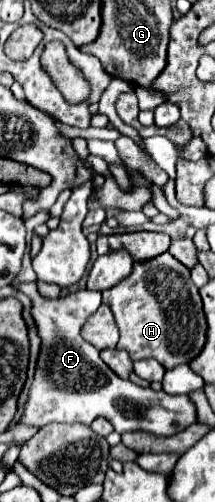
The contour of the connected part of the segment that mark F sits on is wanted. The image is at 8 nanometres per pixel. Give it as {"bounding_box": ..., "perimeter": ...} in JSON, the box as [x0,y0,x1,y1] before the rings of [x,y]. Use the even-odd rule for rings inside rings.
{"bounding_box":[19,283,195,437],"perimeter":[[[25,283],[19,287],[25,295],[31,299],[31,315],[37,327],[37,335],[41,337],[41,351],[37,357],[37,369],[33,377],[33,385],[29,389],[21,421],[19,425],[31,425],[31,427],[43,427],[47,423],[83,423],[91,425],[93,419],[103,417],[107,419],[117,433],[133,433],[133,431],[147,431],[157,437],[171,437],[173,433],[183,431],[191,423],[195,423],[195,405],[189,401],[187,395],[167,395],[165,391],[153,391],[151,387],[139,387],[131,381],[121,379],[115,375],[99,357],[99,351],[91,343],[87,343],[81,337],[81,327],[89,319],[95,309],[101,305],[101,293],[99,291],[89,291],[89,289],[79,289],[75,293],[69,293],[67,297],[57,297],[57,299],[47,299],[39,295],[35,283]]]}

